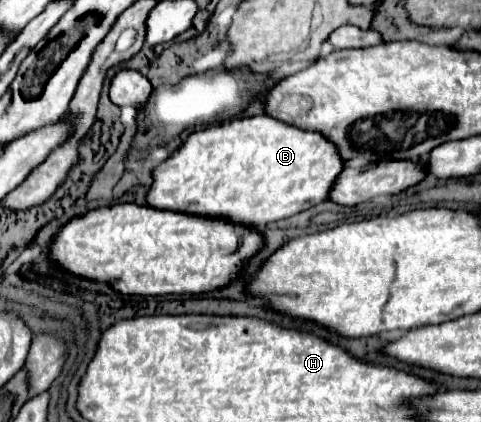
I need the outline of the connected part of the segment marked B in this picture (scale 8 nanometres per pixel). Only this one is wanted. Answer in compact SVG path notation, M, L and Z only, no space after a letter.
M261 114L193 132L171 158L153 170L155 182L147 194L147 202L159 210L197 216L223 216L233 222L265 226L273 220L289 218L301 210L329 200L329 192L333 190L343 168L345 160L341 158L339 148L321 132L299 130L297 126Z

